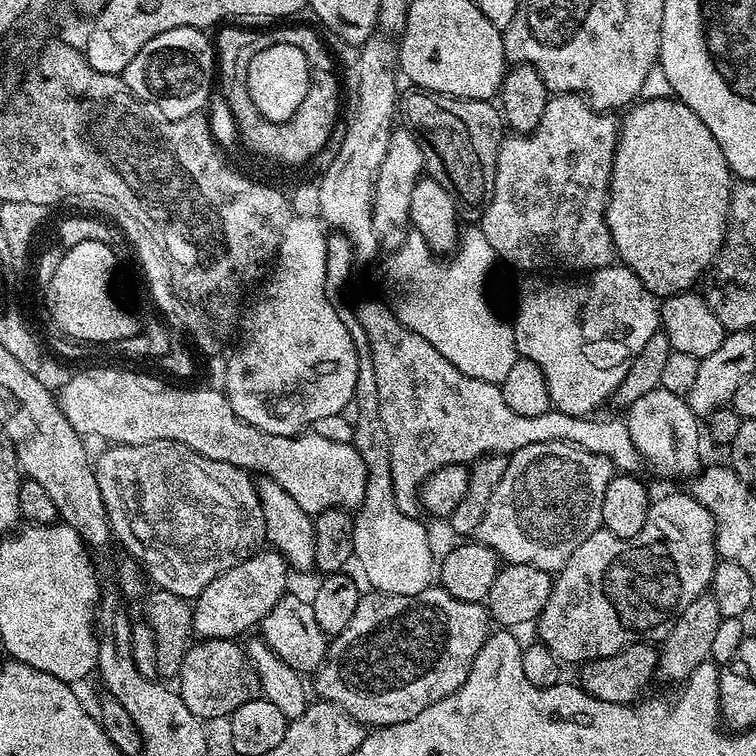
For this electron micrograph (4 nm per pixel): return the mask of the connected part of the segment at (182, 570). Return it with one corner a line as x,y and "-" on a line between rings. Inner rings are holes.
174,440
114,444
105,449
100,457
95,457
94,471
108,511
108,523
115,539
124,543
129,557
139,557
140,532
160,547
149,550
148,568
146,564
147,575
148,572
152,575
157,589
185,598
201,596
218,574
238,566
261,547
264,515
253,477
247,471
235,468
230,462
206,458

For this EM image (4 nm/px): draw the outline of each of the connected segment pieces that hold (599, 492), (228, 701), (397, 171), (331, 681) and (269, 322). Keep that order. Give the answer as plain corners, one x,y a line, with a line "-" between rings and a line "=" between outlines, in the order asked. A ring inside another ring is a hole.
538,442
534,446
526,446
522,450
513,452
508,456
506,474
502,474
502,482
498,482
494,486
490,496
490,506
486,506
486,514
482,518
475,535
478,537
479,543
484,544
490,550
494,550
501,561
510,564
538,566
542,570
555,574
568,561
570,554
574,554
574,550
578,550
578,546
582,546
582,542
586,542
586,538
590,538
590,534
594,534
602,527
602,498
606,494
606,486
610,486
613,475
614,469
607,458
594,454
590,450
582,450
573,444
=
201,639
193,643
185,654
178,675
178,694
182,702
186,702
186,710
190,710
190,714
194,714
200,720
223,721
231,717
232,712
238,710
238,706
242,706
248,700
257,699
260,680
252,669
252,663
248,661
247,651
236,644
239,643
235,639
=
407,130
393,131
388,138
386,158
382,158
382,166
376,175
372,211
376,237
380,240
381,247
388,252
400,248
409,234
410,194
414,194
416,181
424,171
424,155
415,136
=
433,586
422,590
419,594
397,594
395,591
373,591
368,590
363,593
358,602
358,610
354,610
354,618
350,618
350,626
342,630
336,636
331,637
328,650
324,658
324,663
320,665
315,673
316,696
319,699
328,701
329,704
336,704
341,711
353,716
357,722
365,726
371,726
373,729
393,728
398,722
410,722
426,706
434,706
442,698
454,694
466,682
470,670
474,666
474,658
478,650
488,641
490,635
490,613
483,603
475,604
454,598
445,588
=
293,215
291,222
288,223
282,234
280,251
277,252
274,267
271,269
271,272
273,271
272,277
269,278
268,285
265,286
264,293
260,296
260,301
252,308
252,321
248,324
248,337
245,338
244,345
229,358
228,369
224,372
224,385
222,385
234,414
238,414
238,418
244,423
263,432
295,436
311,429
312,424
318,422
318,418
330,418
330,414
341,414
353,403
355,383
358,379
358,358
356,357
354,342
351,341
349,325
336,313
336,308
332,305
331,298
328,297
330,292
327,284
326,266
327,235
325,225
317,217

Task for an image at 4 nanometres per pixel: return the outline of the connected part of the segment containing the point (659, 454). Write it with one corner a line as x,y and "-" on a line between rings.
658,387
631,404
626,423
641,459
662,476
691,477
700,468
700,424
688,406
687,399

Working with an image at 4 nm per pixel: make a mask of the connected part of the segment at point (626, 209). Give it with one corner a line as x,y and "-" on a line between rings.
675,98
645,99
643,102
633,103
627,109
626,115
628,117
619,125
620,139
616,142
612,181
608,187
606,222
612,235
612,247
619,263
623,267
629,268
657,298
667,298
679,292
689,291
688,280
693,280
696,277
698,266
704,264
706,257
712,256
712,248
719,247
719,244
723,242
727,230
734,177
718,142
714,142
714,134
710,134
710,130
706,130
706,122
702,122
702,118
698,118
698,114
694,114
694,110
690,110
690,106
686,106
680,100

